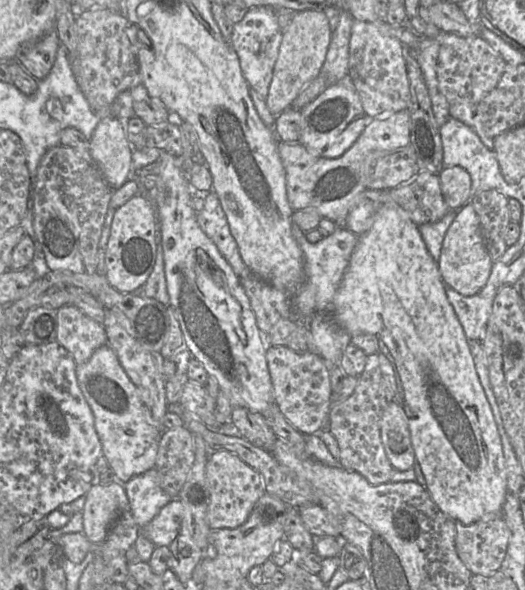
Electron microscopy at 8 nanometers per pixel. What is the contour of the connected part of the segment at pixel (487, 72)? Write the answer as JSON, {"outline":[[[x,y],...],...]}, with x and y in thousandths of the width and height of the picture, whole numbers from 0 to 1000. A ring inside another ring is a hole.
{"outline":[[[842,54],[832,66],[838,81],[830,125],[838,154],[855,175],[910,176],[924,161],[945,147],[960,122],[964,105],[914,59],[878,63]]]}

